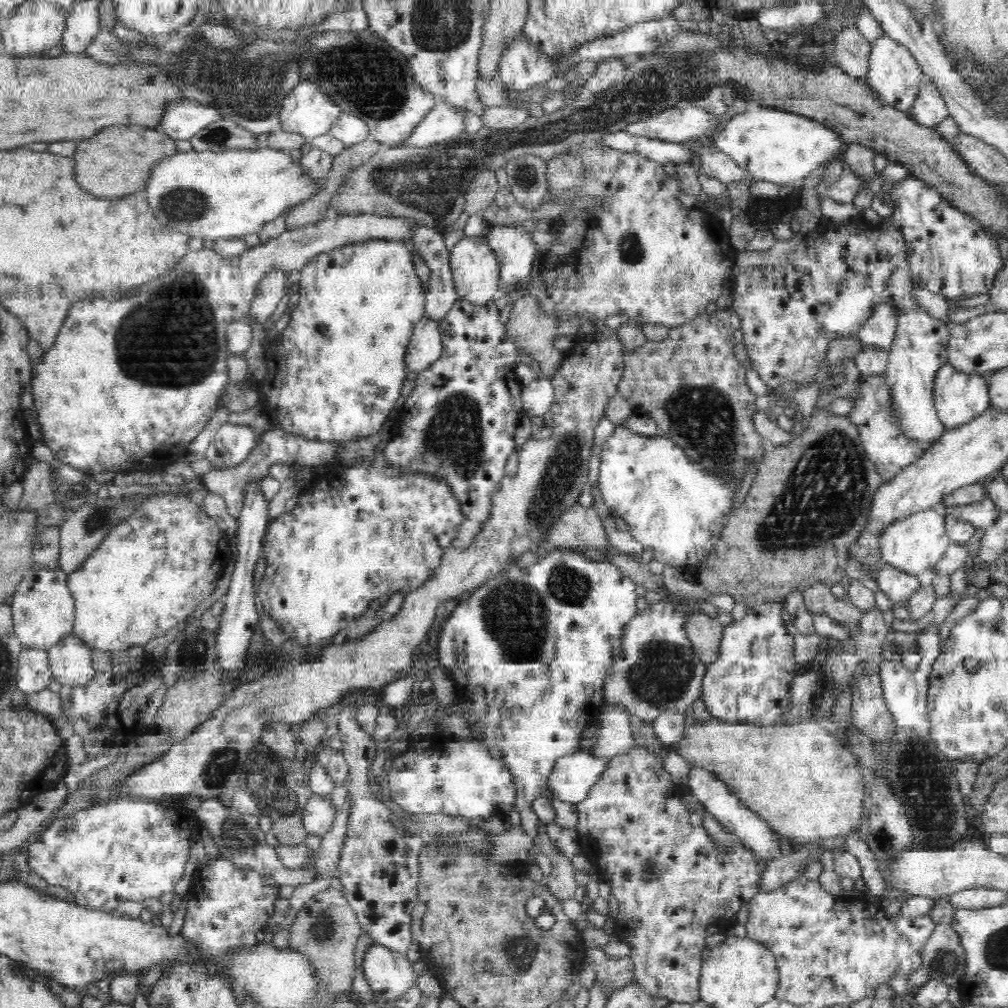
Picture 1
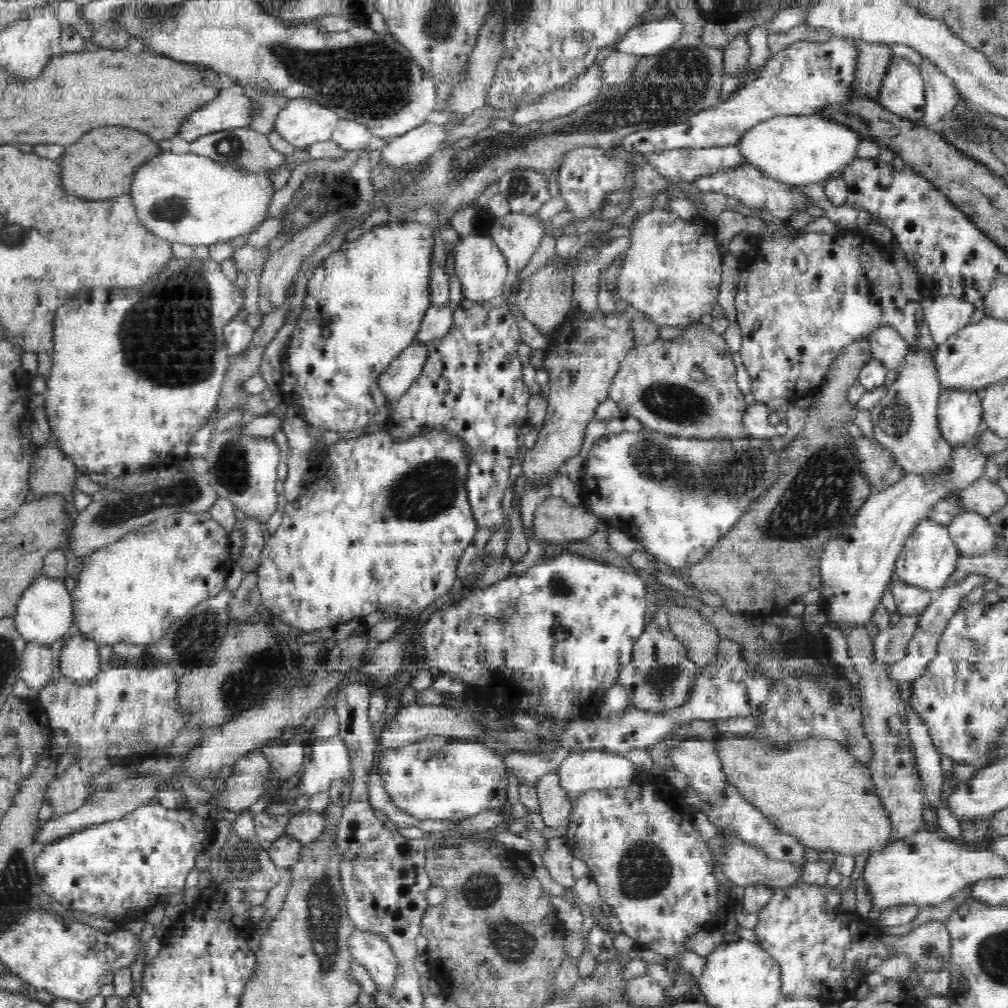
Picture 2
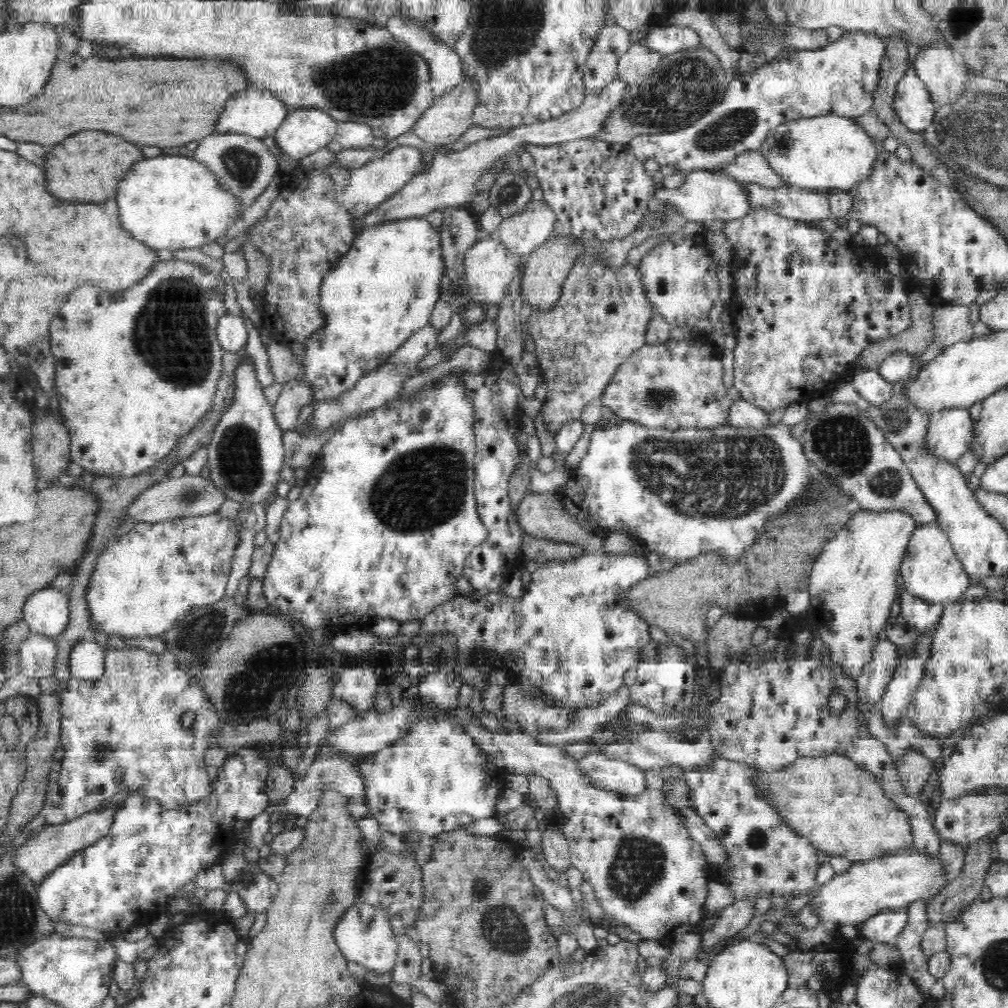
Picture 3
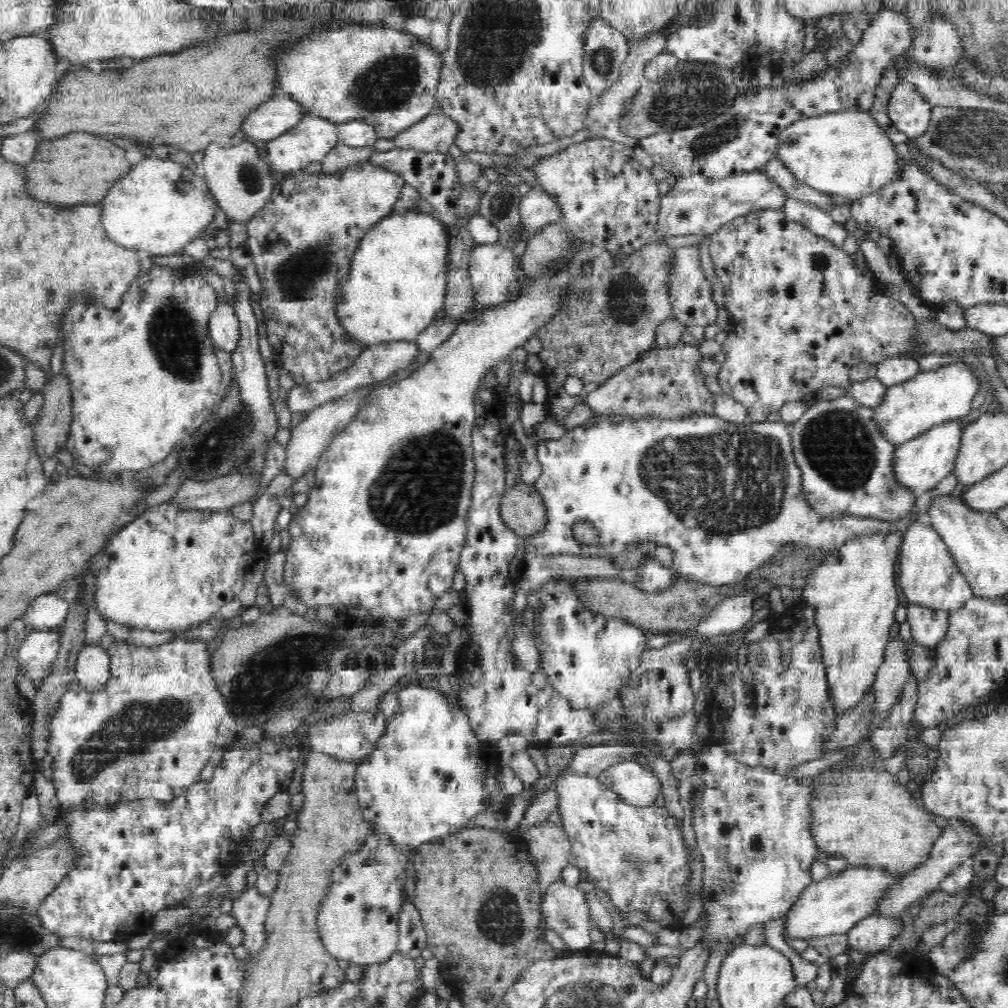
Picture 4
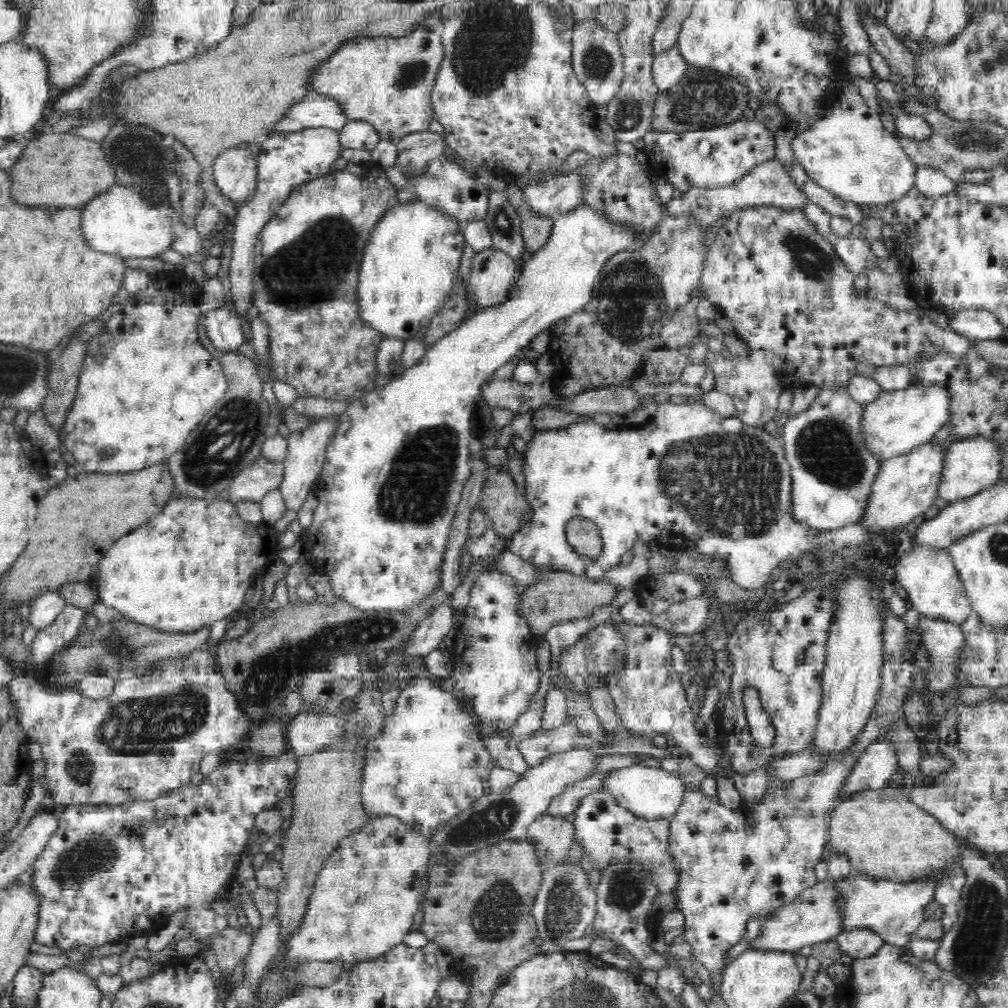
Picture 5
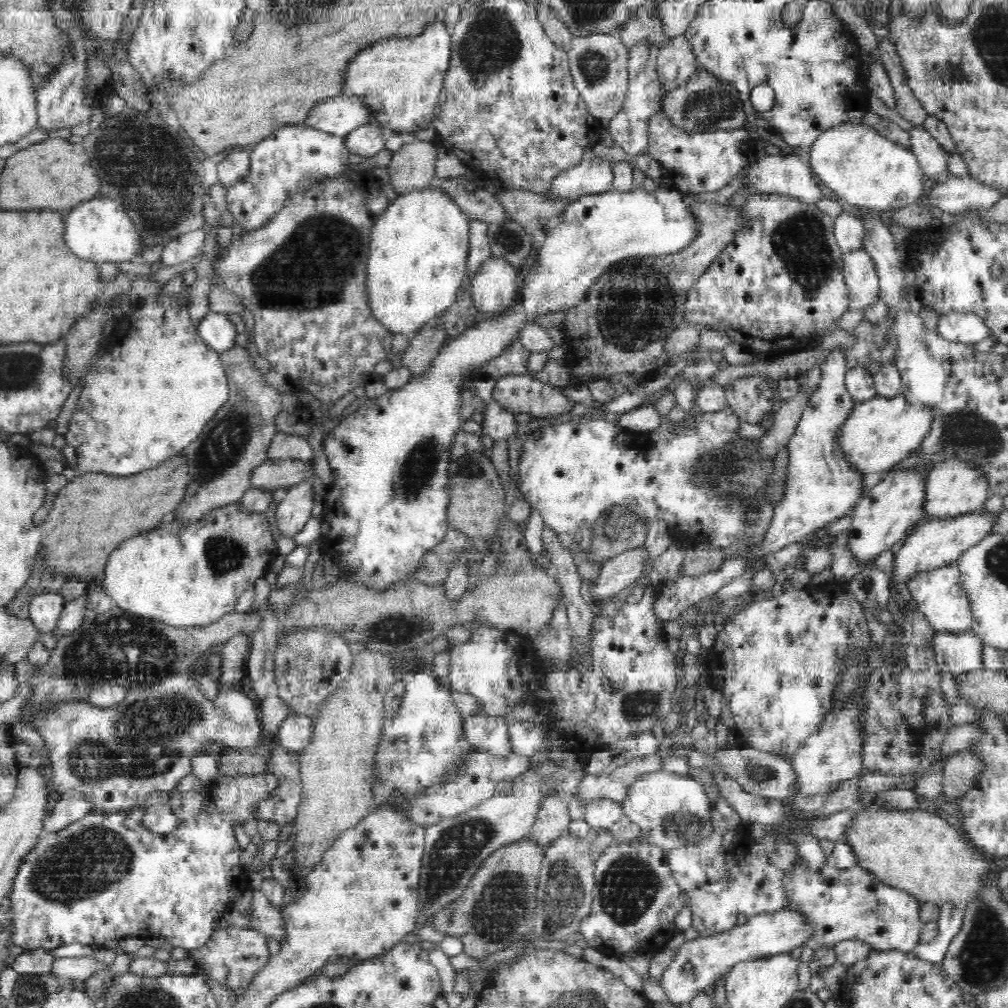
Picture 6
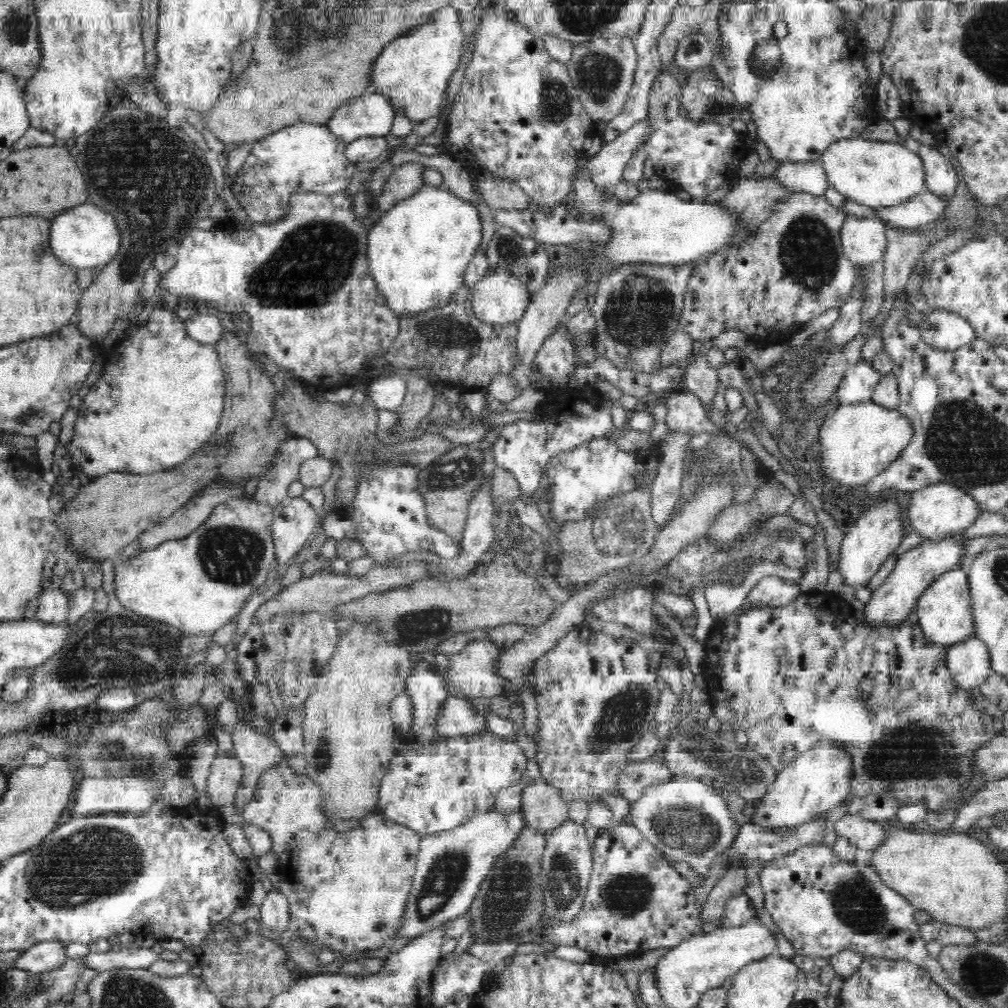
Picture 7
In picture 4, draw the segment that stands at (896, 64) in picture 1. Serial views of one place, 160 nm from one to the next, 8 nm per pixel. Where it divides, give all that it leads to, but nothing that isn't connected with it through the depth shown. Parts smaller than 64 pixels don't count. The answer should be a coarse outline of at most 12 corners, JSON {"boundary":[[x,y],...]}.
{"boundary":[[904,80],[891,92],[887,111],[898,130],[931,132],[933,107]]}

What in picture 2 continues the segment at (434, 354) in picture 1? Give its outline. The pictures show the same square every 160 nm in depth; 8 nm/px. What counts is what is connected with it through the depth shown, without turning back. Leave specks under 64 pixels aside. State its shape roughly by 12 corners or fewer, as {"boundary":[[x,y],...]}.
{"boundary":[[419,338],[380,377],[396,401],[422,374],[429,343]]}

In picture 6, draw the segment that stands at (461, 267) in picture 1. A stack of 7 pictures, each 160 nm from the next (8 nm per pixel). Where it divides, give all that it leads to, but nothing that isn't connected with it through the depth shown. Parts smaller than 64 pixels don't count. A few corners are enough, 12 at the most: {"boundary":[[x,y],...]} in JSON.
{"boundary":[[491,255],[470,278],[473,301],[492,315],[514,304],[522,284]]}

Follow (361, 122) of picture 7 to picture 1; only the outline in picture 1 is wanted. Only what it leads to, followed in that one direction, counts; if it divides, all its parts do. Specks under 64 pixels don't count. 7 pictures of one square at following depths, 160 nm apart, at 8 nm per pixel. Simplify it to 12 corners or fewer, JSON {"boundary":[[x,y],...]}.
{"boundary":[[190,100],[164,106],[160,128],[177,140],[221,118]]}

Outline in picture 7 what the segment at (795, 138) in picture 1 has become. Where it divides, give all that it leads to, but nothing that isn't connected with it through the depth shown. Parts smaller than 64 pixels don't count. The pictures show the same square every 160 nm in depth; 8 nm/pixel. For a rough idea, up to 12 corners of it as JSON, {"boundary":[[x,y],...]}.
{"boundary":[[834,140],[819,156],[830,187],[876,209],[920,194],[904,145]]}

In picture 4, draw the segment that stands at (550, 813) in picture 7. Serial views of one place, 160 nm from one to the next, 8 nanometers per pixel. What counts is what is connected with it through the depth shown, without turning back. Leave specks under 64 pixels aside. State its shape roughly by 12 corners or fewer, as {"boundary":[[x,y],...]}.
{"boundary":[[560,823],[518,832],[538,874],[540,928],[546,890],[570,864],[571,844]]}

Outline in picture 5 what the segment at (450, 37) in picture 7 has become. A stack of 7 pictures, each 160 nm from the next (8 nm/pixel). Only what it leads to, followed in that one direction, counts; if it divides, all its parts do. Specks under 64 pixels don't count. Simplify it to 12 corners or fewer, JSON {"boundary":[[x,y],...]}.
{"boundary":[[422,27],[354,36],[308,88],[396,142],[428,128],[443,56]]}

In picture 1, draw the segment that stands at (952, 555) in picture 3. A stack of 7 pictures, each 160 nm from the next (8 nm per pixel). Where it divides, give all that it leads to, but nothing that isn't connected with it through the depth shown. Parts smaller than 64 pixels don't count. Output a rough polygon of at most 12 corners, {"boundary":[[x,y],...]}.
{"boundary":[[931,507],[882,527],[883,562],[919,574],[950,539],[945,509]]}

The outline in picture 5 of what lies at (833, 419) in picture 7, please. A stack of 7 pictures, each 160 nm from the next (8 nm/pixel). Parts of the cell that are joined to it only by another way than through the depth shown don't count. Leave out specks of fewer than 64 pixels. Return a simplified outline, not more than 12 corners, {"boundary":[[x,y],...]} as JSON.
{"boundary":[[948,383],[884,391],[866,405],[869,451],[882,460],[949,422]]}

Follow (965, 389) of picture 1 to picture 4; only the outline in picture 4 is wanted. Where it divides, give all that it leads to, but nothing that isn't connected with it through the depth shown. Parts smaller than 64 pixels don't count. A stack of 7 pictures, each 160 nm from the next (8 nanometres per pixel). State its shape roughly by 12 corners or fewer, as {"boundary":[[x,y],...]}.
{"boundary":[[964,422],[898,445],[897,478],[916,494],[955,470]]}

